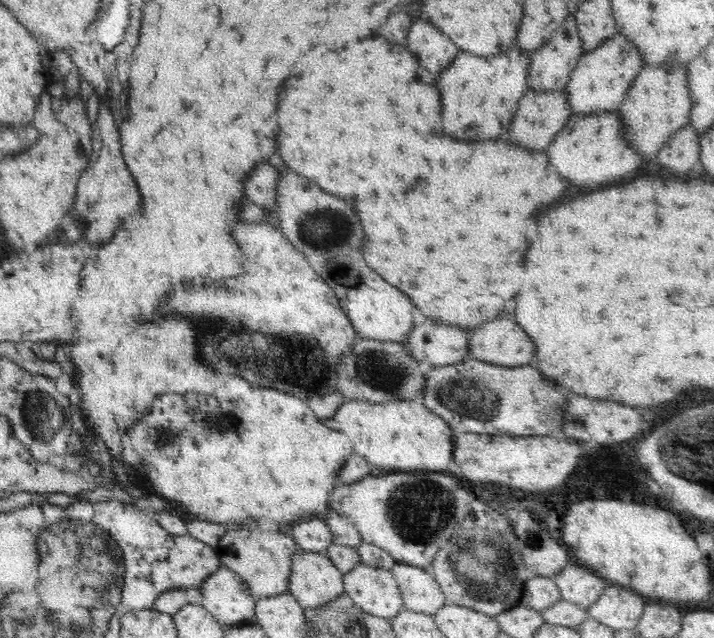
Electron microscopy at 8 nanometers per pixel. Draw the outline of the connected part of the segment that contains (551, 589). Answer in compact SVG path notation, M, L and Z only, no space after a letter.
M527 574L522 591L522 601L536 611L548 609L562 600L560 589L553 577Z

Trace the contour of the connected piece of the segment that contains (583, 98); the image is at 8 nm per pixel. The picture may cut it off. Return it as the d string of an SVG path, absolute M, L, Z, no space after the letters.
M620 32L608 38L604 44L596 46L594 50L584 52L570 74L565 88L571 112L575 114L617 112L629 87L644 65L637 44Z

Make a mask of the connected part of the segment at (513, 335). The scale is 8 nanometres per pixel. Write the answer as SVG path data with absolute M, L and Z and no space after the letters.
M496 318L469 330L471 358L496 366L524 366L534 363L534 339L526 330L520 330L508 318Z

